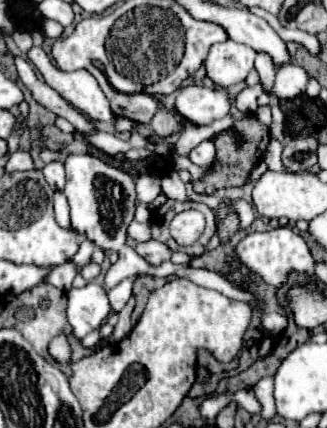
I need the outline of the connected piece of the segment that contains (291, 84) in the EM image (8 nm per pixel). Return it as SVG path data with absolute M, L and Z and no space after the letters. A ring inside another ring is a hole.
M296 63L278 69L274 95L278 99L294 99L298 95L306 93L306 85L310 81L310 75Z

